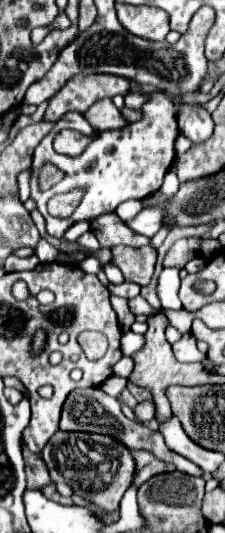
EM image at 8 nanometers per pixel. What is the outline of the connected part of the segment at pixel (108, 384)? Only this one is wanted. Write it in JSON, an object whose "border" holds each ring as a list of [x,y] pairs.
{"border":[[[112,375],[100,385],[100,388],[106,394],[113,397],[117,397],[127,386],[127,383],[128,383],[127,379]]]}

